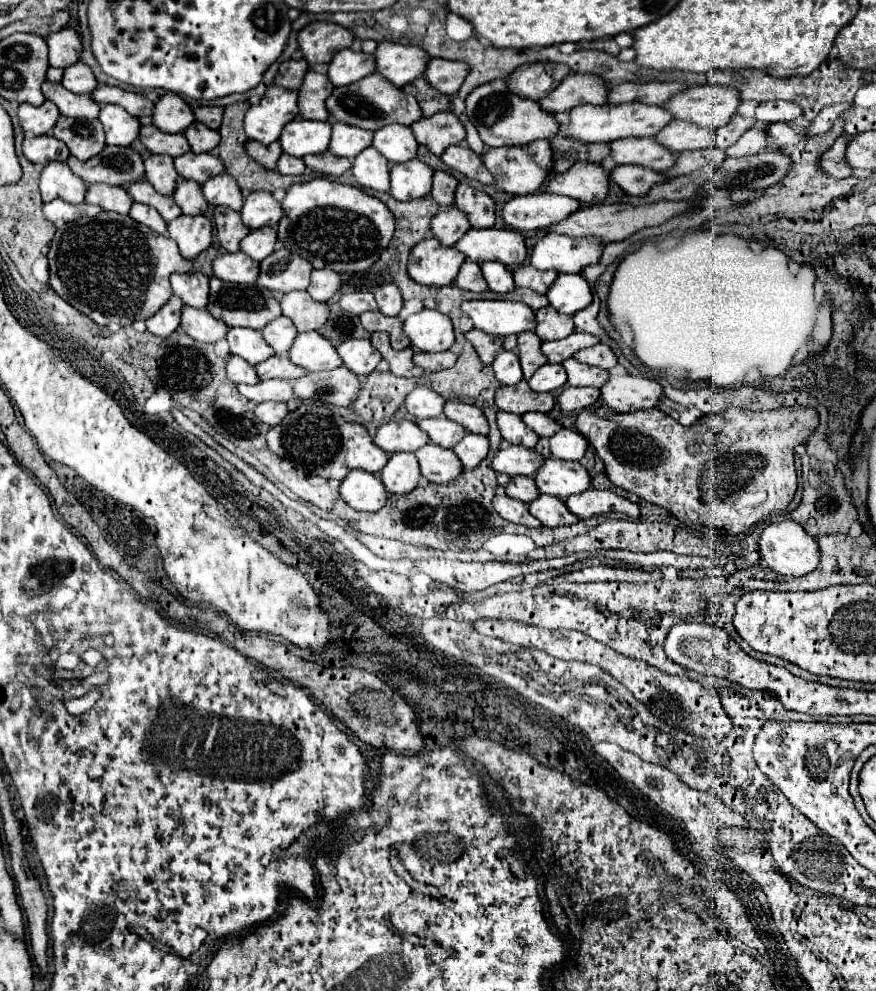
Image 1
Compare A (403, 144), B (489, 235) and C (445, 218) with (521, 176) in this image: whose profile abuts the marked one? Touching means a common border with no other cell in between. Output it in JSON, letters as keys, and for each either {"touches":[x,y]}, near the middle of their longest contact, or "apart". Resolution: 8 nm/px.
{"A":"apart","B":"apart","C":"apart"}

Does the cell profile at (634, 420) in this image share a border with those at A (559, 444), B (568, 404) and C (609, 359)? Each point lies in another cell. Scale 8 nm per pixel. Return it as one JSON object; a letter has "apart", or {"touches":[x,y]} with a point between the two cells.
{"A":{"touches":[583,435]},"B":{"touches":[586,407]},"C":"apart"}

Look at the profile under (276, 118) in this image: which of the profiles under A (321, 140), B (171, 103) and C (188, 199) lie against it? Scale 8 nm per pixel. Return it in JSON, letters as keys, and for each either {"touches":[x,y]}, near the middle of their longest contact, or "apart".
{"A":{"touches":[284,126]},"B":"apart","C":"apart"}

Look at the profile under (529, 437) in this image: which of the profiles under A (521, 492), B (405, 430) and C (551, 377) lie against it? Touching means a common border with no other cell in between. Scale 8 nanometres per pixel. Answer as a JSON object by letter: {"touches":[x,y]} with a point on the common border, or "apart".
{"A":"apart","B":"apart","C":"apart"}

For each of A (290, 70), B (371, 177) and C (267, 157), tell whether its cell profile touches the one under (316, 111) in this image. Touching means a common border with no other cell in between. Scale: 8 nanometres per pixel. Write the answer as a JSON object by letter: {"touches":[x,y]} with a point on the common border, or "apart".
{"A":{"touches":[303,79]},"B":"apart","C":"apart"}

